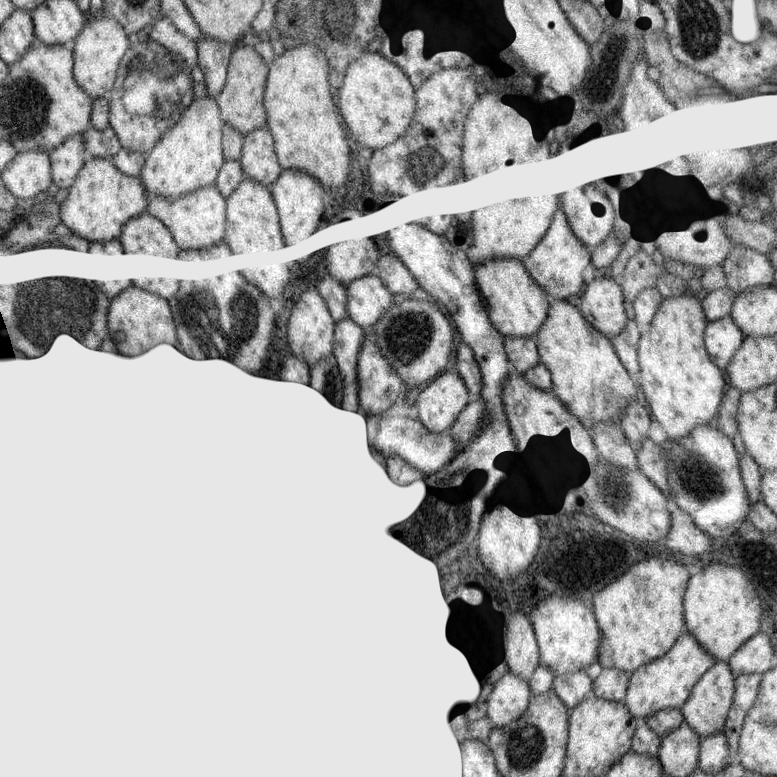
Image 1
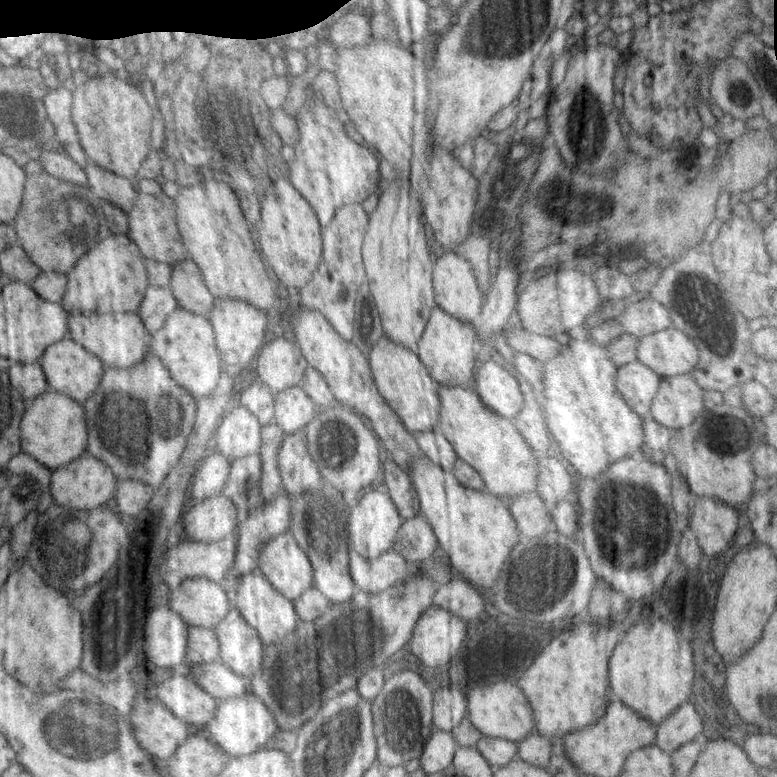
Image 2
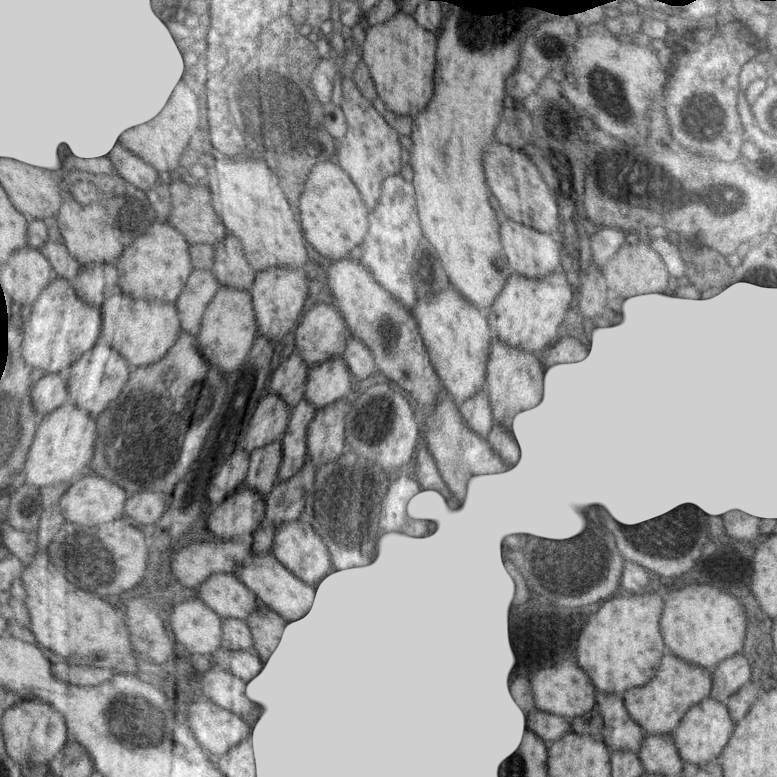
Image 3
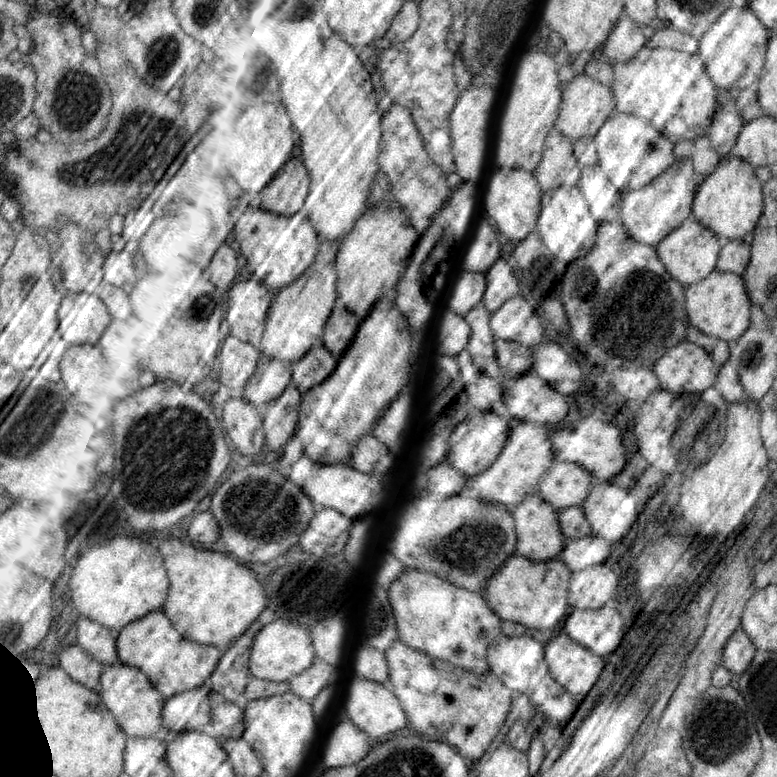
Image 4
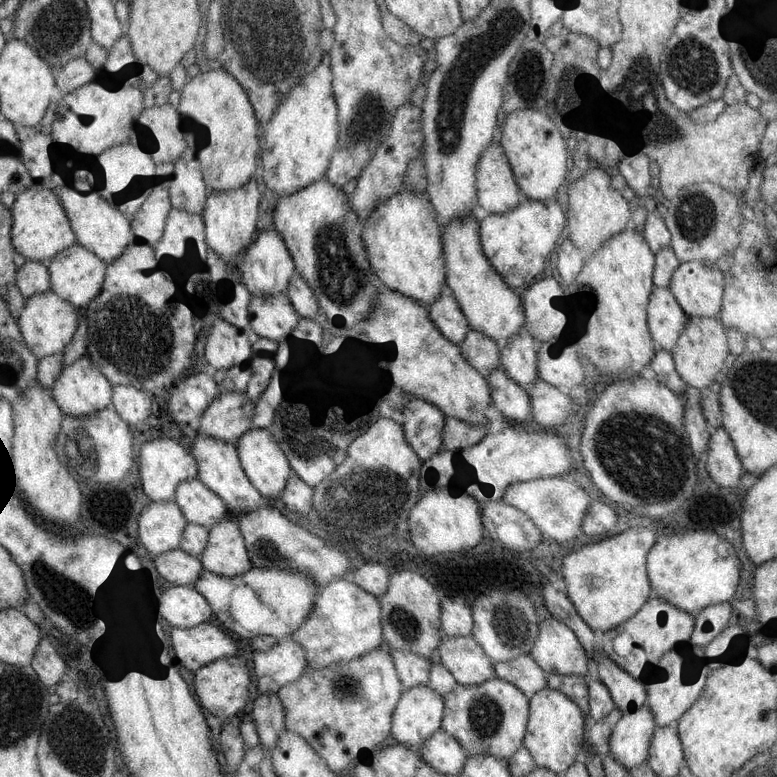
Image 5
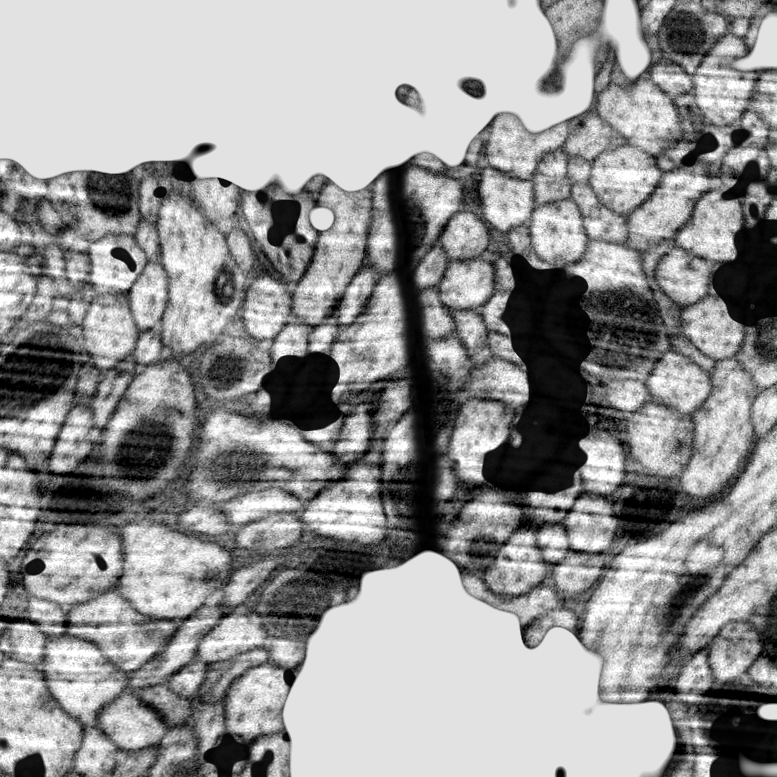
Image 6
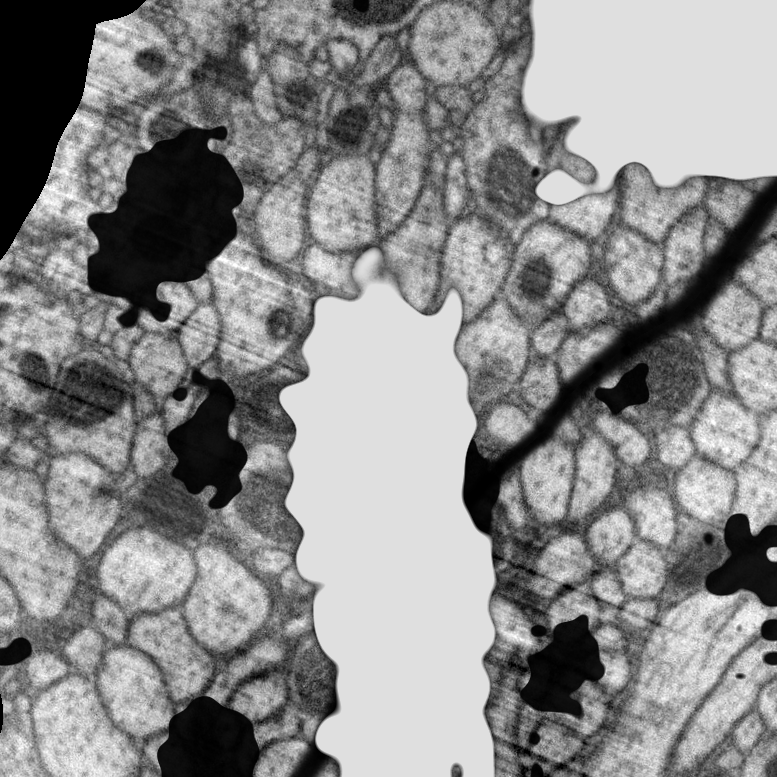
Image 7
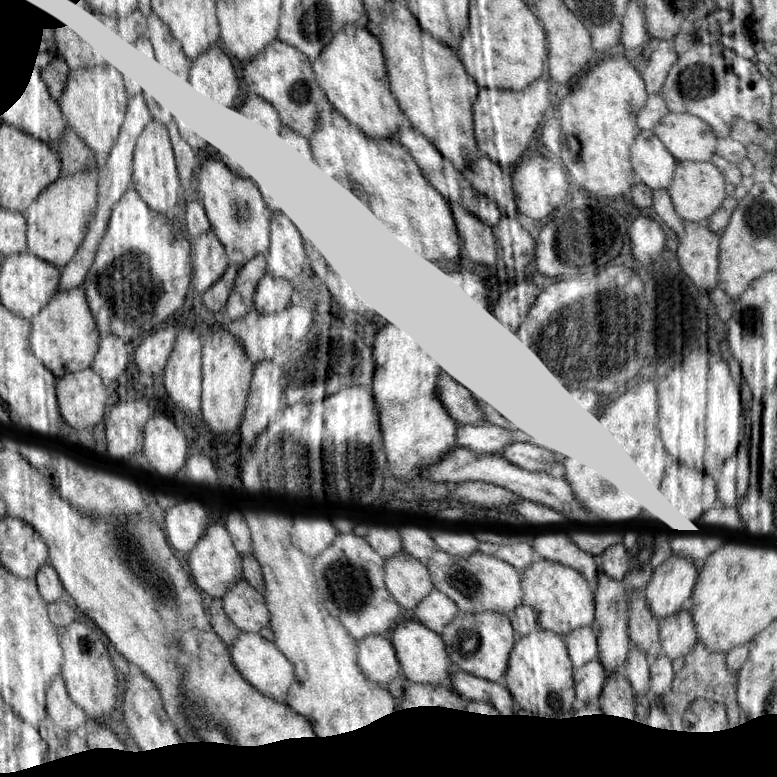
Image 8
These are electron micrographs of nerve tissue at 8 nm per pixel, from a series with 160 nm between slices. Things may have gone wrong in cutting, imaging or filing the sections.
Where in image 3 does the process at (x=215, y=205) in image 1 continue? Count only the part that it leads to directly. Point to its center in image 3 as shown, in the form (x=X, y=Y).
(x=149, y=332)

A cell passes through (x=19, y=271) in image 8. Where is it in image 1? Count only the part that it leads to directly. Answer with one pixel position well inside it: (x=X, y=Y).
(x=142, y=325)

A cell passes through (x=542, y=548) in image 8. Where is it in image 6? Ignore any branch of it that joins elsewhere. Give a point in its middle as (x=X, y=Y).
(x=208, y=701)

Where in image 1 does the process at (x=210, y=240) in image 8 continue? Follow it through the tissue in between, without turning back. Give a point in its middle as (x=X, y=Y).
(x=311, y=332)

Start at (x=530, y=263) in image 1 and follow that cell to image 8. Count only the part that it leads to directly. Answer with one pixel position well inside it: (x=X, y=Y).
(x=507, y=119)

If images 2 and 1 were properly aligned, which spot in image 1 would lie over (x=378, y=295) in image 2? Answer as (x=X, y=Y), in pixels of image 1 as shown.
(x=483, y=161)

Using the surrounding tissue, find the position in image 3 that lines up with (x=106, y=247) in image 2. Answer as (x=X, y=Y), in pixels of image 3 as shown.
(x=152, y=245)

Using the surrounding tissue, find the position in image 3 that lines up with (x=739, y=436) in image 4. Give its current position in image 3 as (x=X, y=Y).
(x=42, y=559)

